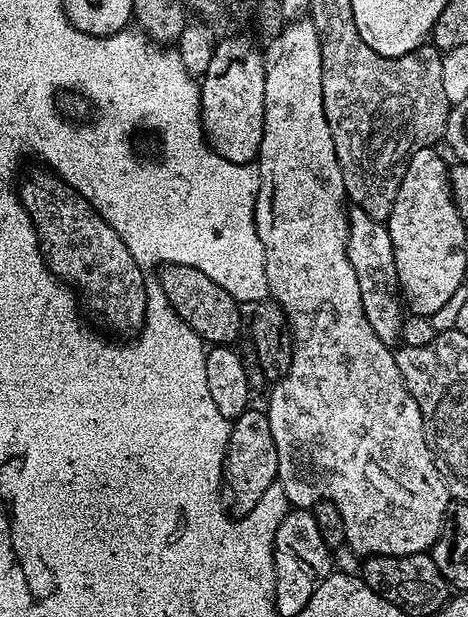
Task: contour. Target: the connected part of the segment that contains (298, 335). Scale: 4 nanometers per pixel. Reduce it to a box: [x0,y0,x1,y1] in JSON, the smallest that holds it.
[254,17,450,557]

